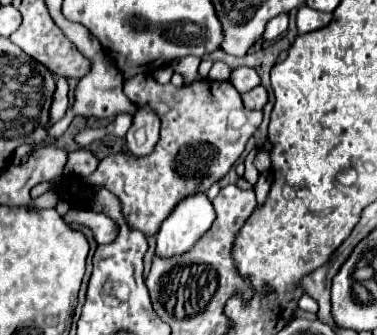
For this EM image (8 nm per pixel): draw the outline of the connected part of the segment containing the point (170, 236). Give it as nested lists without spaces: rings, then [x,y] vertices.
[[[207,194],[183,198],[157,232],[157,254],[173,256],[193,248],[193,244],[211,228],[215,210]]]

